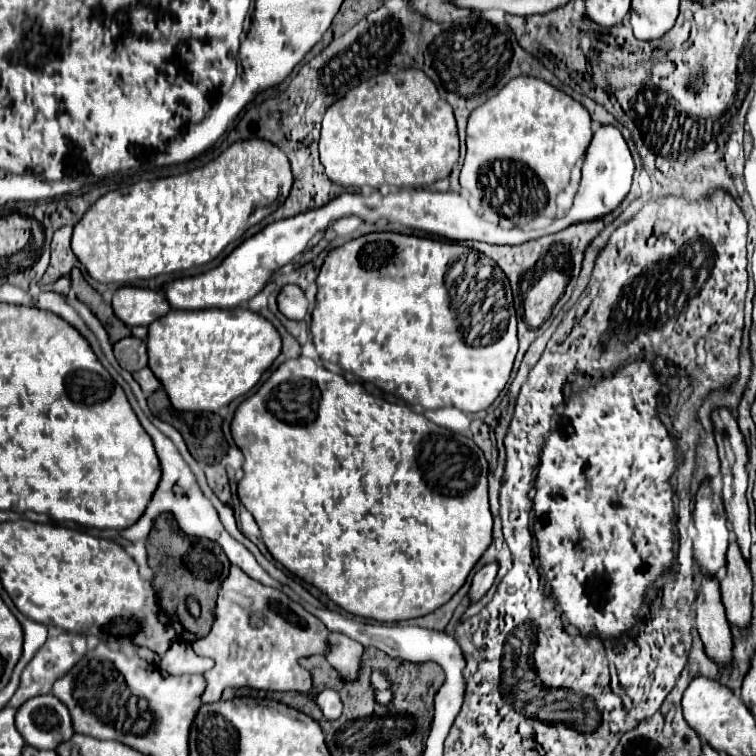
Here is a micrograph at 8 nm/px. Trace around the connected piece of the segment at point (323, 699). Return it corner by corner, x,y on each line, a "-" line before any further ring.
324,689
317,695
317,705
321,707
321,711
327,719
337,719
342,714
343,703
337,692
332,689

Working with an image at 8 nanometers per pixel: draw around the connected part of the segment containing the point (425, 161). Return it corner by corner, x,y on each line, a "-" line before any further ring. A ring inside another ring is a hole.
419,69
379,73
359,87
353,87
329,107
323,117
319,153
327,177
343,187
429,187
437,179
449,177
459,159
459,137
453,109
441,99
435,83

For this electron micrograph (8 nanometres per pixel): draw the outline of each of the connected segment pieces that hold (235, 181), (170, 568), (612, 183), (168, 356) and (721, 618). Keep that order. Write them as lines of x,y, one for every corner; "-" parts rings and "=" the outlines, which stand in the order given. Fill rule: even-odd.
247,139
247,141
237,141
233,143
227,151
223,151
216,159
213,159
206,165
196,168
191,173
181,173
165,178
158,178
154,180
141,180
131,187
123,187
123,189
115,189
109,191
107,195
103,195
101,199
97,199
93,203
93,207
83,215
81,223
75,225
73,229
73,239
71,239
71,247
77,255
77,259
85,265
85,269
89,271
89,275
101,283
117,283
117,285
127,285
133,281
145,281
145,279
153,279
159,275
173,275
173,273
180,273
193,269
193,267
201,267
205,263
211,263
231,241
235,241
237,237
241,237
249,227
253,227
255,223
259,223
261,219
265,219
269,213
277,211
279,205
283,205
283,201
289,195
289,189
293,185
293,175
289,169
289,161
285,157
285,153
275,147
273,143
265,141
265,139
=
165,513
155,519
153,531
149,533
145,547
149,551
149,567
155,573
155,587
159,591
161,607
165,615
171,621
171,627
177,631
177,637
181,633
193,633
195,637
205,637
207,631
213,627
215,621
215,601
217,601
217,591
221,587
223,577
229,571
229,559
221,551
221,547
209,539
191,539
183,535
177,527
165,527
-
193,597
199,607
201,615
193,617
187,609
187,599
=
599,125
593,133
591,145
587,149
587,157
583,163
583,177
581,187
575,195
573,207
567,213
567,225
577,223
581,219
597,219
613,211
623,197
629,193
631,179
633,179
633,157
631,151
621,135
621,131
613,125
=
243,307
235,309
201,309
201,311
169,311
169,315
149,325
147,335
149,369
163,383
171,405
179,411
211,411
217,413
233,399
247,395
273,365
281,353
281,337
277,329
259,313
=
707,577
703,581
697,597
695,627
705,645
707,657
719,667
729,667
733,663
733,637
725,619
725,607
721,603
717,579

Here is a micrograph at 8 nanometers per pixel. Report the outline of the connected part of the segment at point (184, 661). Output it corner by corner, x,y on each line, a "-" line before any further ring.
175,641
169,651
161,659
161,667
169,675
185,675
185,673
205,673
213,667
213,661
201,657
193,651
193,647
185,641

